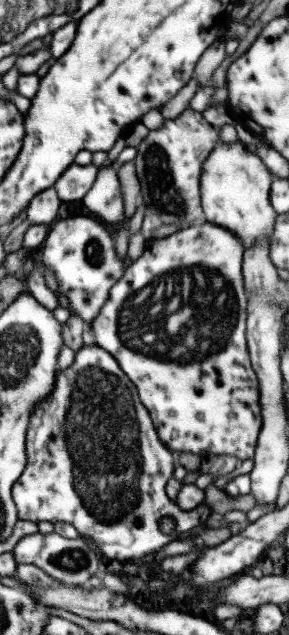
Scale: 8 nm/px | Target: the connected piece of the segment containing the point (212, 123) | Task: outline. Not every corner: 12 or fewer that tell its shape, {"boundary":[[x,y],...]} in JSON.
{"boundary":[[226,100],[186,108],[136,144],[139,200],[162,223],[202,222],[201,164]]}

